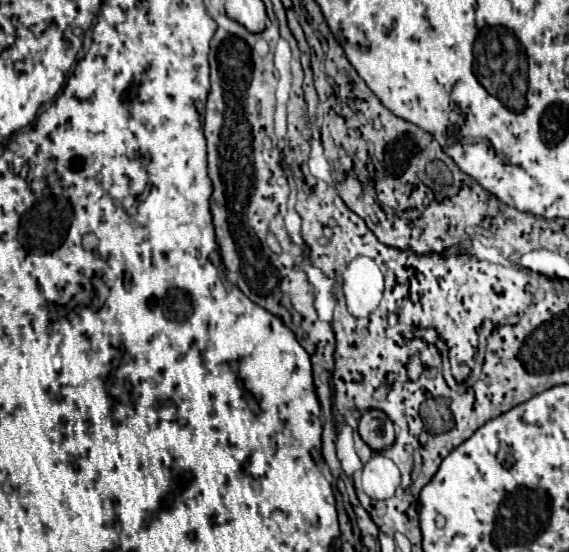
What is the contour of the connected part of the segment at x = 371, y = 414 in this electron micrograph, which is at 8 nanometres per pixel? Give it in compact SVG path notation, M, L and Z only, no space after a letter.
M367 410L359 420L359 436L371 450L379 452L395 442L393 422L381 410Z

